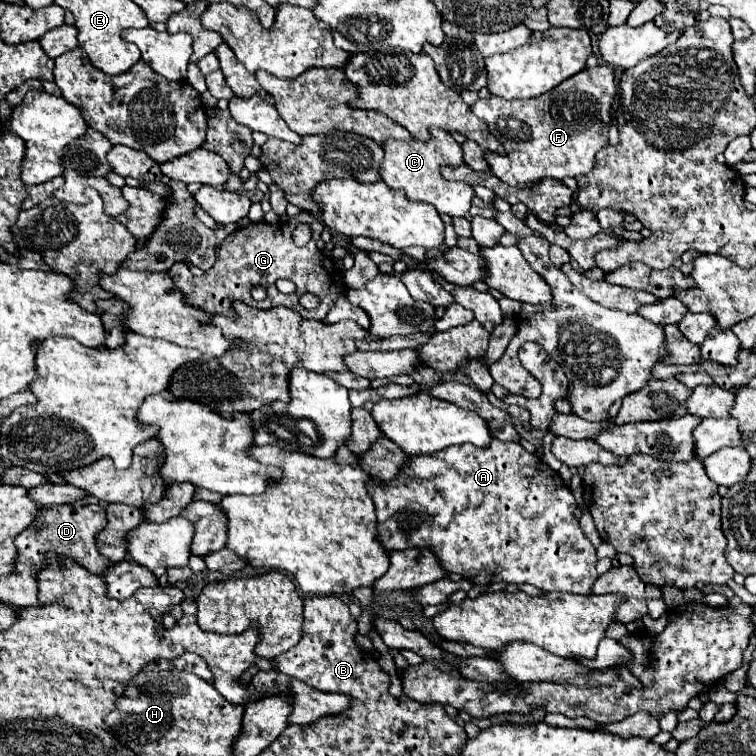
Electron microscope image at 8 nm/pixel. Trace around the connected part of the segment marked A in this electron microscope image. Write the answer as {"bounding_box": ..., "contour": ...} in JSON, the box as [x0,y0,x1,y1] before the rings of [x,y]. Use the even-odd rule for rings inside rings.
{"bounding_box":[370,440,598,594],"contour":[[[492,440],[488,448],[474,448],[474,444],[460,444],[454,448],[444,448],[442,452],[436,452],[434,456],[410,456],[410,464],[406,464],[406,472],[394,480],[394,484],[382,484],[382,480],[370,480],[370,498],[374,500],[376,508],[376,520],[378,520],[378,538],[382,540],[382,548],[386,550],[408,550],[408,548],[428,548],[440,562],[440,566],[446,572],[460,574],[462,578],[470,580],[472,584],[498,584],[498,582],[514,582],[522,584],[528,582],[544,592],[572,592],[572,594],[590,594],[592,584],[598,578],[596,572],[596,550],[590,544],[590,540],[582,534],[578,520],[574,518],[576,500],[570,492],[570,488],[564,484],[562,476],[554,472],[550,466],[542,462],[540,456],[524,450],[518,442],[502,442]]]}

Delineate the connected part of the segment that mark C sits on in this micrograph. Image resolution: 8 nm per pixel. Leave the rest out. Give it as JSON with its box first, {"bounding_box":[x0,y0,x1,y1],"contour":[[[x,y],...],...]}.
{"bounding_box":[378,128,474,216],"contour":[[[430,128],[430,140],[386,140],[384,148],[384,160],[378,168],[380,178],[390,188],[404,188],[406,196],[416,202],[428,202],[432,204],[440,214],[448,216],[466,216],[474,198],[474,190],[468,184],[462,182],[450,182],[440,174],[442,166],[460,166],[462,160],[462,148],[460,144],[442,128]]]}

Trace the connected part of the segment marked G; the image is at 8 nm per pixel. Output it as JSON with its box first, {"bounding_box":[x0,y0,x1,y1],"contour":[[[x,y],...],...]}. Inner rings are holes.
{"bounding_box":[168,212,346,320],"contour":[[[300,212],[292,218],[288,218],[286,222],[278,222],[278,224],[268,224],[268,222],[250,222],[244,228],[238,228],[236,232],[232,232],[230,236],[226,236],[220,242],[220,250],[218,250],[218,260],[216,264],[206,270],[202,276],[194,276],[190,272],[190,268],[184,262],[174,264],[168,274],[174,280],[174,286],[184,294],[184,300],[204,312],[212,312],[212,314],[222,314],[222,316],[234,316],[232,310],[232,302],[234,300],[242,300],[248,306],[256,306],[256,308],[274,308],[274,306],[288,306],[296,312],[300,312],[304,318],[316,318],[322,320],[326,316],[326,312],[332,308],[332,304],[336,302],[338,294],[346,292],[346,286],[342,284],[340,278],[340,270],[336,268],[334,260],[328,258],[322,250],[318,250],[316,242],[320,240],[320,234],[324,230],[324,224],[312,216],[310,212]],[[298,224],[308,224],[312,226],[312,240],[306,246],[296,246],[292,242],[292,230]],[[278,278],[288,278],[296,284],[296,292],[294,294],[282,294],[276,288],[276,280]],[[254,284],[262,284],[268,290],[268,296],[262,302],[252,300],[250,296],[250,288]],[[302,294],[314,294],[320,298],[320,304],[316,310],[304,310],[300,306],[300,296]]]}

